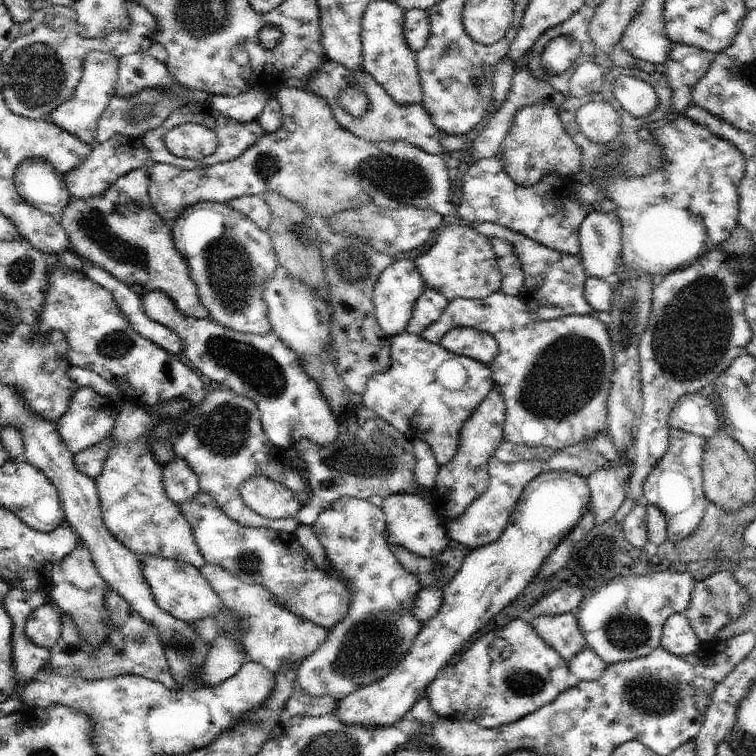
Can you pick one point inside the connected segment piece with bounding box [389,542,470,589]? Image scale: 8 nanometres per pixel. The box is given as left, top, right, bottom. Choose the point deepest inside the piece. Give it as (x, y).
(436, 572)

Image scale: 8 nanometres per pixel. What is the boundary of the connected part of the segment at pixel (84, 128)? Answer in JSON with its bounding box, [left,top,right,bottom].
[42,50,119,148]

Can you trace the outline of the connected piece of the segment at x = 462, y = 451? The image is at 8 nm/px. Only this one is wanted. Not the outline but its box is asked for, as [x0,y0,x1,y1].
[430,386,506,523]

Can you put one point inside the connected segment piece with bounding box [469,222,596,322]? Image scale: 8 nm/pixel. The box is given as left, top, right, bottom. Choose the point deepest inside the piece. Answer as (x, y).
(554, 281)

